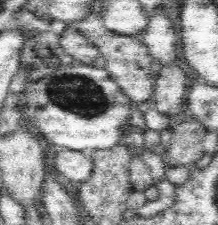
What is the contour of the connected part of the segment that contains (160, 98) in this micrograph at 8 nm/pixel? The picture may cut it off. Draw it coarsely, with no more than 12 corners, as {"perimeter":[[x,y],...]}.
{"perimeter":[[177,60],[155,77],[153,107],[167,117],[183,111],[187,77]]}

